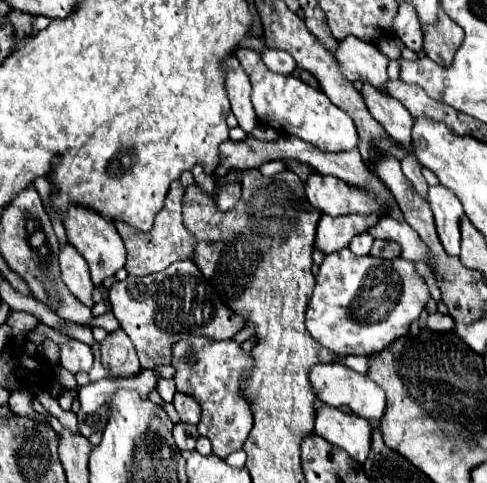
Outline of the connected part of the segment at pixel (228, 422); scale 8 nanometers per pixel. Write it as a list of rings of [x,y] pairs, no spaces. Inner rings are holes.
[[[186,338],[174,344],[172,348],[176,368],[176,390],[192,394],[202,406],[202,420],[198,432],[212,442],[212,452],[218,458],[226,458],[230,452],[236,452],[246,442],[252,430],[252,412],[250,404],[238,394],[242,374],[252,368],[252,356],[242,352],[242,346],[228,340],[210,340],[210,338]]]

